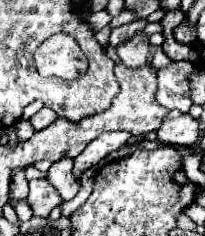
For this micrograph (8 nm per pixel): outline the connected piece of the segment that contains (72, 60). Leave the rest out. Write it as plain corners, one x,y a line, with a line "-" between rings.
67,33
49,37
35,51
35,63
42,76
58,76
65,80
75,80
88,69
88,60
79,43

